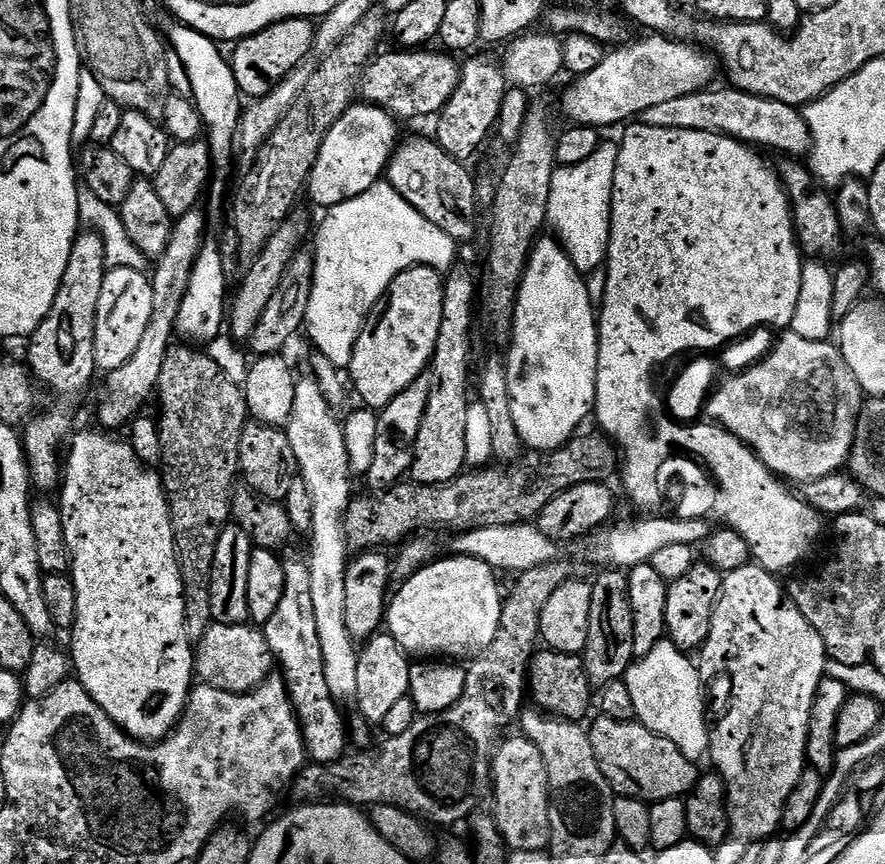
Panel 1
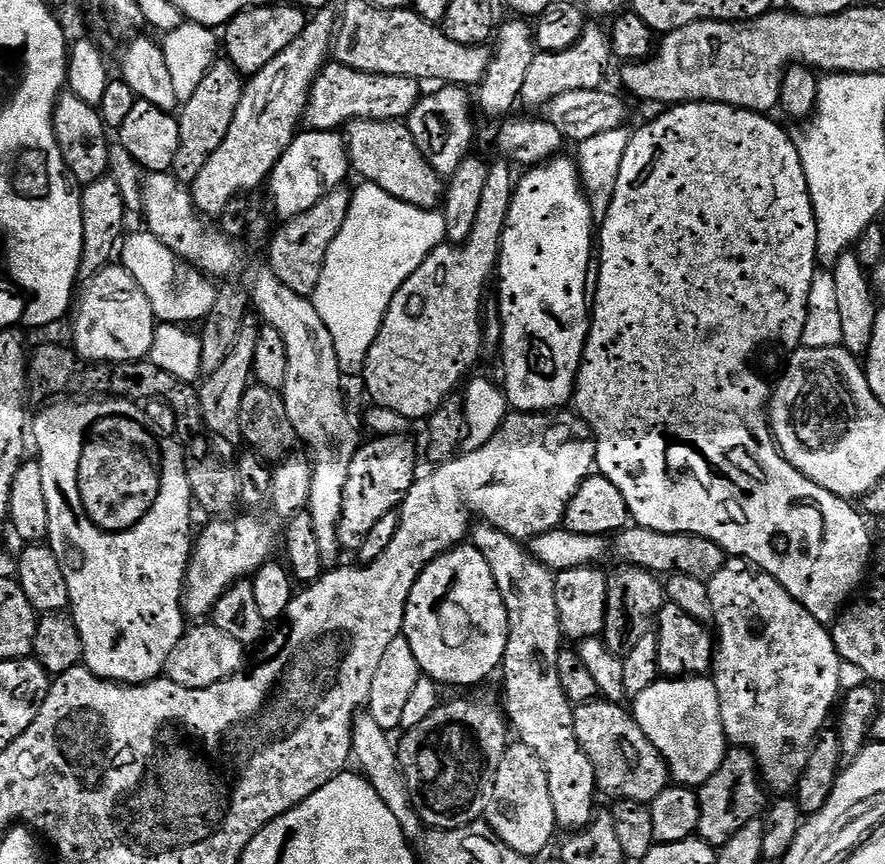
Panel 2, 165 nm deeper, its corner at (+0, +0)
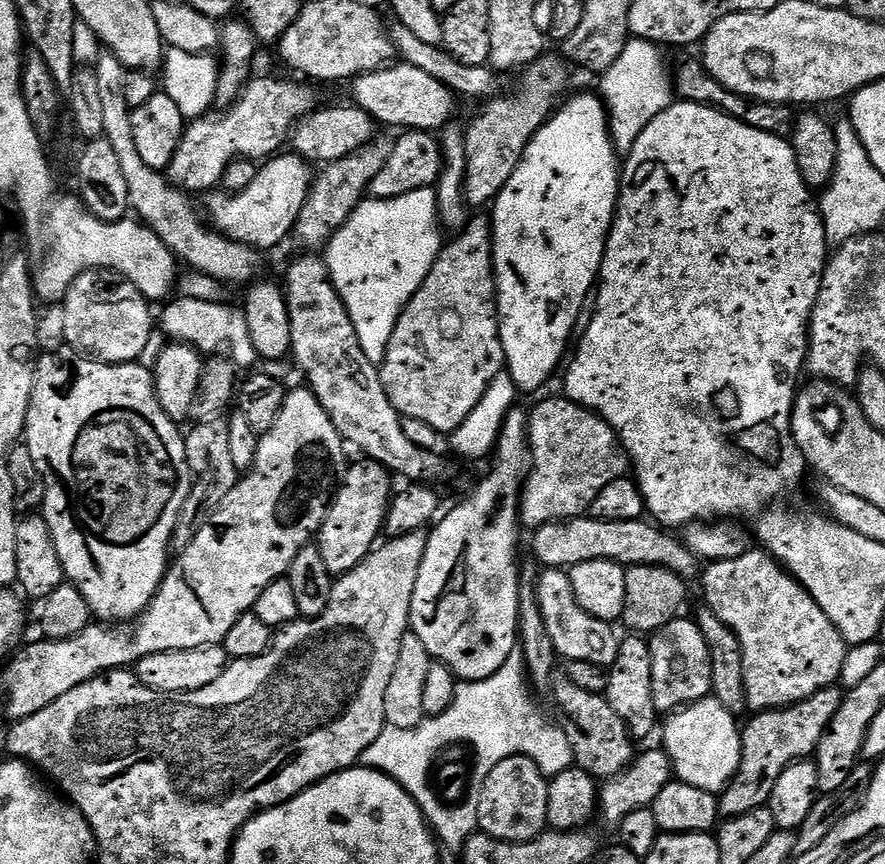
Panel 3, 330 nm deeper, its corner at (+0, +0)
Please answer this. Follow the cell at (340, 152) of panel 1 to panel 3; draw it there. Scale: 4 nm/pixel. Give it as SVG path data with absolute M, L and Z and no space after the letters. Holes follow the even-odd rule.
M277 155L269 159L257 171L254 182L246 186L246 190L229 194L224 190L213 190L207 193L207 219L221 232L251 248L265 250L276 248L284 239L293 235L296 219L306 202L308 193L312 191L314 179L313 169L300 155Z

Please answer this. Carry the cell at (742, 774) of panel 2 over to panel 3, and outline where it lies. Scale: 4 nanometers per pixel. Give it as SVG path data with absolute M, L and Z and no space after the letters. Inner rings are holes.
M840 686L823 688L818 694L787 708L755 713L751 717L753 720L743 725L740 734L742 754L738 770L718 796L721 817L750 814L750 810L765 807L774 790L774 782L778 782L782 772L796 761L807 761L815 753L818 742L822 742L822 734L826 734L826 726L834 722L834 714L838 714L838 706L842 706L844 694L845 689Z

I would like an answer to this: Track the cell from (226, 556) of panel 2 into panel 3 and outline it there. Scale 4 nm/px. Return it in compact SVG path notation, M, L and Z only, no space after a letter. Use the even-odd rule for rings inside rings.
M307 386L296 388L293 392L291 389L282 402L278 422L274 422L274 426L261 435L258 454L250 471L236 481L234 490L226 494L218 510L214 510L202 530L198 530L194 542L190 542L190 546L175 557L174 563L164 573L156 597L131 625L132 632L123 632L120 626L93 622L74 638L40 638L37 644L29 648L21 647L11 657L7 665L9 668L4 672L4 684L8 687L9 721L24 720L30 714L38 714L38 710L62 698L62 694L74 690L74 686L103 676L105 672L131 669L150 654L207 648L210 644L223 645L234 622L255 609L258 594L262 594L270 582L287 577L290 562L294 562L298 550L305 548L314 534L320 531L332 505L332 497L346 471L344 448L346 441L338 434L334 422L330 422L330 414L322 410L322 402L318 402L312 389Z

